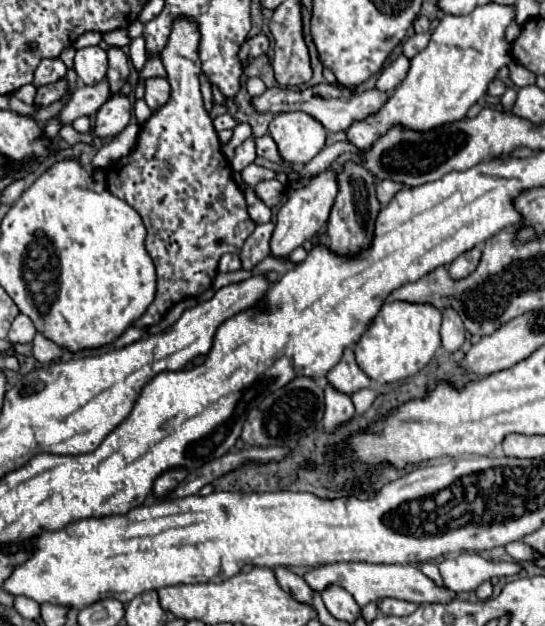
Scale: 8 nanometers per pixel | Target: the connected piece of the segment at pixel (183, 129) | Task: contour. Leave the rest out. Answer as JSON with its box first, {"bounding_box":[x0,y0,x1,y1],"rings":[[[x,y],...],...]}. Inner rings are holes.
{"bounding_box":[107,19,255,327],"rings":[[[175,19],[175,27],[171,29],[171,35],[169,35],[169,41],[167,41],[167,47],[161,51],[161,61],[163,61],[163,67],[167,71],[167,79],[171,83],[171,99],[159,109],[159,111],[153,111],[153,115],[149,117],[149,121],[145,121],[139,129],[139,139],[137,139],[137,145],[133,147],[135,151],[131,151],[129,155],[117,159],[115,163],[111,163],[107,167],[107,189],[123,199],[125,203],[129,203],[137,213],[141,213],[141,219],[147,227],[147,237],[145,237],[145,247],[157,267],[157,295],[155,295],[155,301],[149,305],[149,309],[145,311],[145,315],[141,319],[135,321],[137,327],[149,327],[153,323],[159,323],[161,317],[175,305],[179,303],[181,299],[187,299],[187,297],[197,297],[201,295],[205,289],[211,287],[211,281],[213,277],[217,275],[217,263],[221,259],[223,253],[239,253],[245,239],[253,233],[255,229],[255,223],[249,219],[247,215],[247,203],[245,203],[245,195],[241,193],[241,189],[237,187],[237,183],[233,181],[231,177],[231,165],[227,163],[225,155],[221,153],[221,143],[219,143],[219,137],[217,137],[217,131],[213,127],[213,119],[209,117],[209,113],[205,111],[203,107],[203,97],[201,97],[201,91],[199,91],[199,73],[201,73],[201,63],[199,63],[199,27],[195,27],[195,19]]]}

